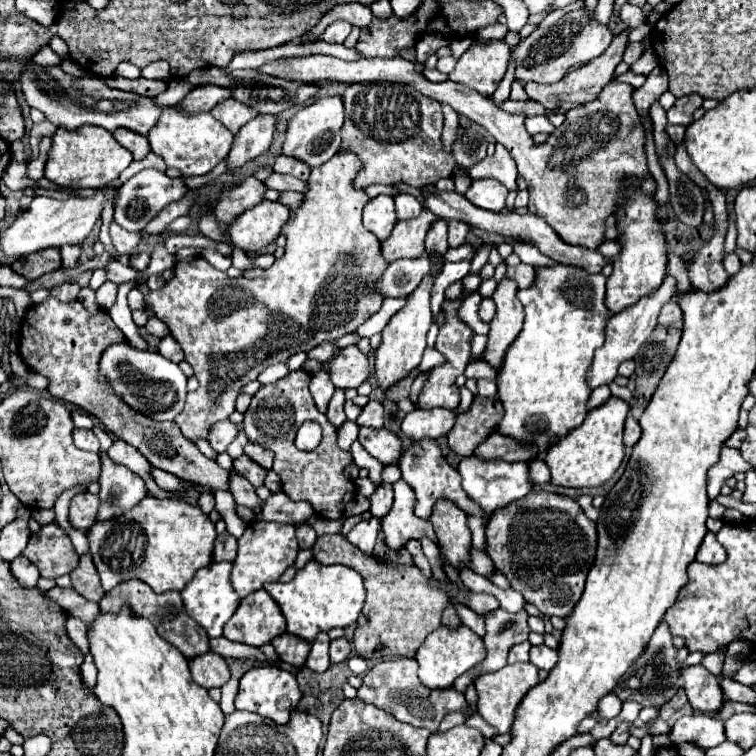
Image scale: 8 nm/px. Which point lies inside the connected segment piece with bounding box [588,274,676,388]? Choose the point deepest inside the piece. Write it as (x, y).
(626, 331)

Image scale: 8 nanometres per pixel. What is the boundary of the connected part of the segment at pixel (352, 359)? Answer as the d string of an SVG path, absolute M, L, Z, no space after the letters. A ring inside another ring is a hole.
M340 348L328 362L328 374L336 388L358 388L368 378L368 358L356 348Z

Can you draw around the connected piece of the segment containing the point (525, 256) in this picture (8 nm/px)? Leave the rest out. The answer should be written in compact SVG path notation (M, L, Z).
M516 242L514 244L514 252L520 256L522 262L526 264L532 264L532 266L556 266L556 262L552 258L546 258L542 256L532 244L528 242Z

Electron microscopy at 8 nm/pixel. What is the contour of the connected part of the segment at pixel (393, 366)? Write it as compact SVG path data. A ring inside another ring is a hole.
M426 254L426 256L430 258L430 262L434 262L434 270L430 270L430 274L426 274L426 278L422 278L418 288L406 296L404 308L398 310L390 318L386 328L380 332L382 344L376 350L376 378L378 378L378 386L382 390L388 390L392 384L396 384L400 378L404 378L412 368L416 368L420 364L422 352L426 348L426 332L432 326L430 292L432 292L434 280L438 278L438 274L442 272L442 266L444 266L444 258L438 258L438 254Z

